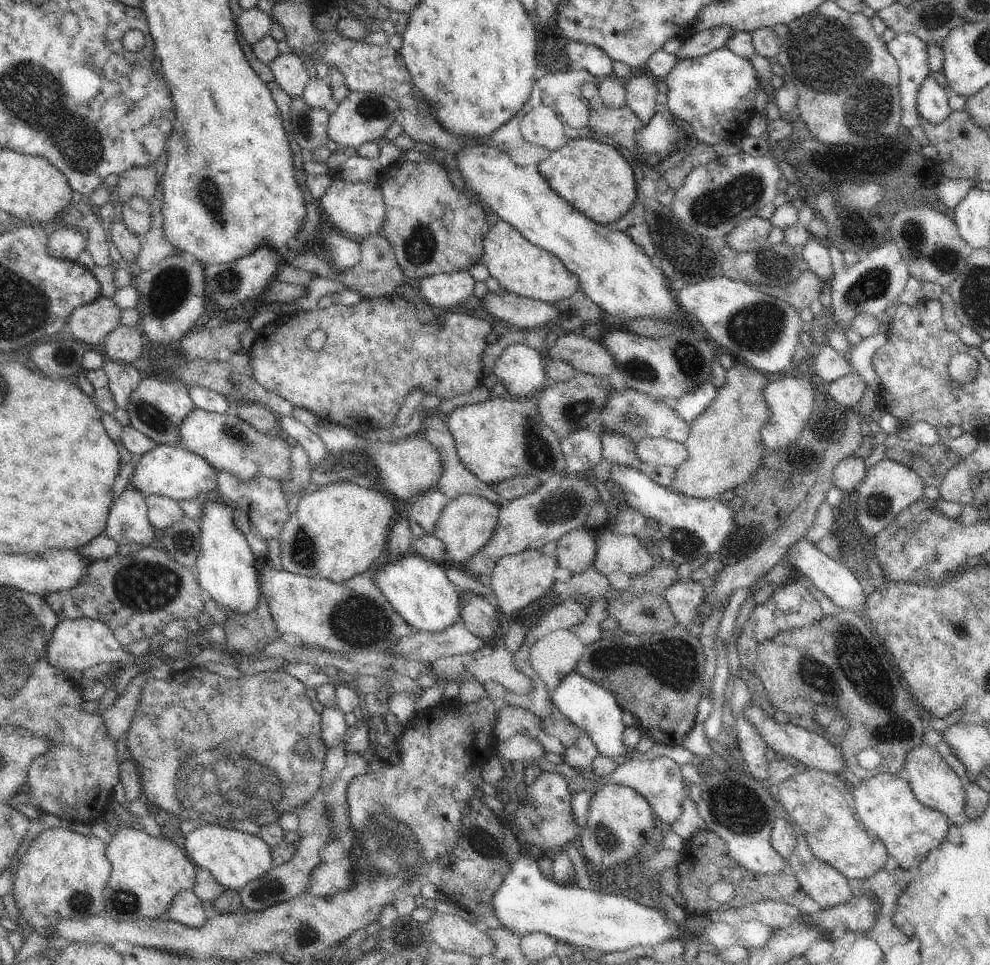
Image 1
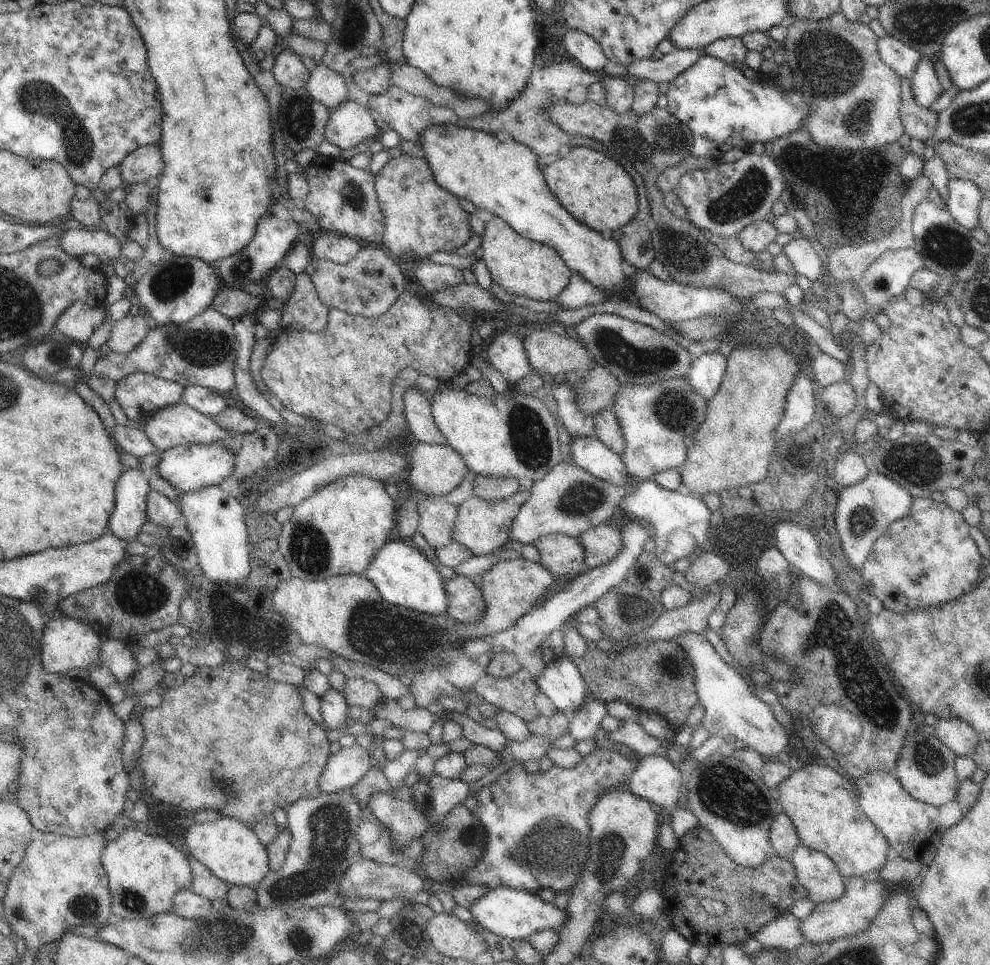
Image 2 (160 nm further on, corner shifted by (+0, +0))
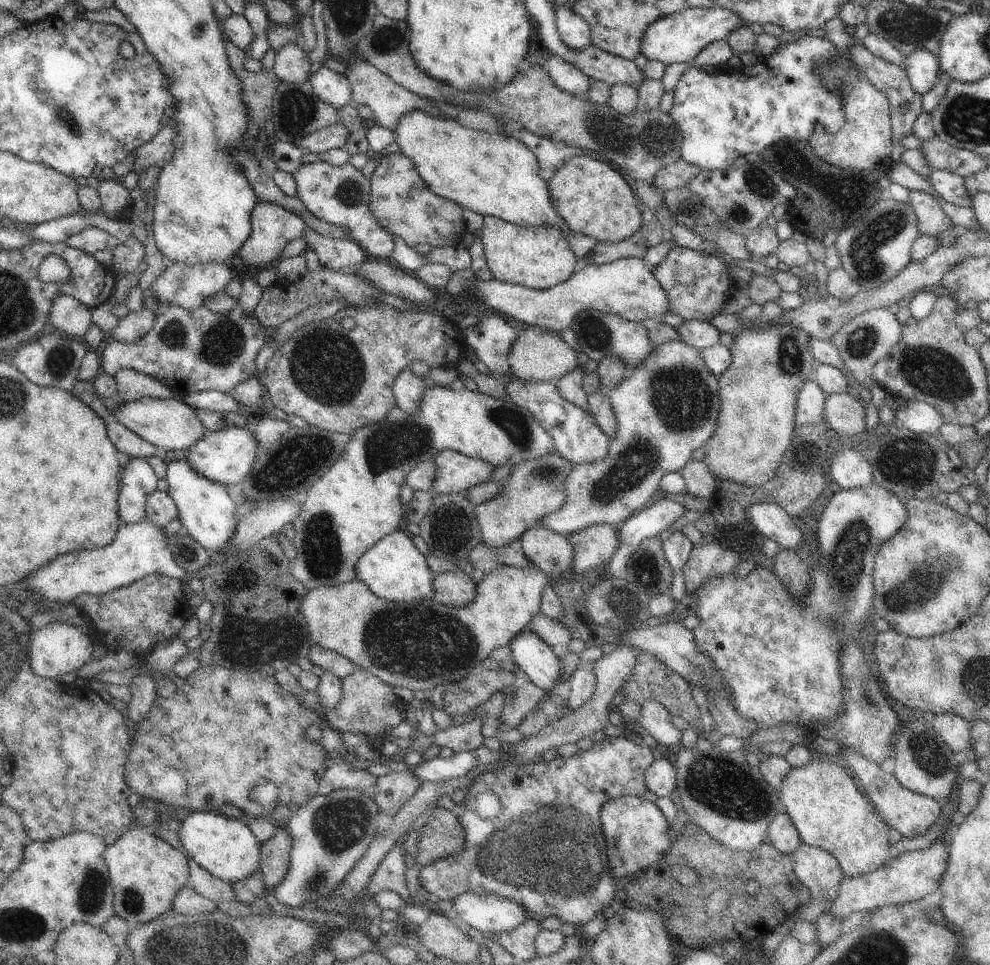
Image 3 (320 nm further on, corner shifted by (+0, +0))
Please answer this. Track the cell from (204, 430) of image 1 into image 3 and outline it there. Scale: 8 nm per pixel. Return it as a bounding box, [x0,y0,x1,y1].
[109,397,206,452]

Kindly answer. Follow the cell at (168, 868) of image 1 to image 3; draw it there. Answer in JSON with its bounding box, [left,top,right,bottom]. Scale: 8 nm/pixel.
[105,826,190,926]

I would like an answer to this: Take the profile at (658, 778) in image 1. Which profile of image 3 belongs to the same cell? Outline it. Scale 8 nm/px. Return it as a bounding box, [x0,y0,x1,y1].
[646,754,677,797]

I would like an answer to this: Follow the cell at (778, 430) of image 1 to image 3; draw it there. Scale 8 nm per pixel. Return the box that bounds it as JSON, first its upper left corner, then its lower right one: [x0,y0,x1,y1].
[796,378,829,426]

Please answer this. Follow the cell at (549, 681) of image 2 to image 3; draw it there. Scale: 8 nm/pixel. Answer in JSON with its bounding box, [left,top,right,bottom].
[509,626,562,692]

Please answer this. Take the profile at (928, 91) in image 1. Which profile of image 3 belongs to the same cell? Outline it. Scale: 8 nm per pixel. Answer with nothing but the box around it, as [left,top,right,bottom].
[904,48,943,96]

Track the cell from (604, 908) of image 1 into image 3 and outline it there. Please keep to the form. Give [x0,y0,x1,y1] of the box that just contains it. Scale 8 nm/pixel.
[453,891,525,935]

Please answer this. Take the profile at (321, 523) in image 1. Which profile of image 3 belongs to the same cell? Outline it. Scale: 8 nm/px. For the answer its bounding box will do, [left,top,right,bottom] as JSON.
[291,385,554,591]

